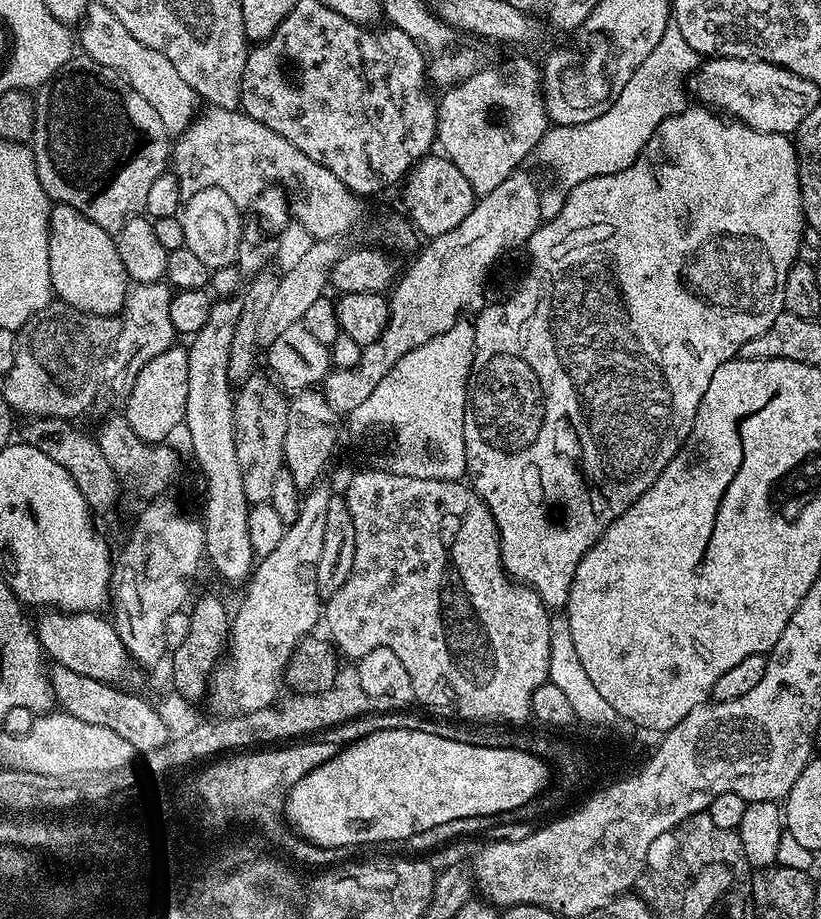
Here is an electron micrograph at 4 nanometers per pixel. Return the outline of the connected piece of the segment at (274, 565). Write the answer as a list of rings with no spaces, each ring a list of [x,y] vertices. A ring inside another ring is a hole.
[[[324,482],[317,483],[316,487],[303,493],[298,518],[294,518],[294,522],[285,527],[277,548],[271,554],[259,557],[258,563],[253,567],[246,584],[248,593],[230,620],[226,655],[216,665],[210,681],[210,700],[212,696],[213,706],[220,711],[217,713],[253,712],[275,704],[281,695],[280,686],[282,688],[285,668],[292,652],[299,641],[313,631],[312,627],[321,623],[322,597],[316,585],[316,567],[318,557],[322,554],[322,538],[326,538],[326,510],[330,507],[333,495],[333,489],[328,489]]]

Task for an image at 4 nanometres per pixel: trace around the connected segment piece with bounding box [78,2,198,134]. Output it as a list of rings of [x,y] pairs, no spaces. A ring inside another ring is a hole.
[[[99,2],[87,5],[78,31],[78,44],[84,47],[81,48],[83,55],[102,66],[117,68],[126,82],[130,82],[130,86],[138,90],[146,102],[150,102],[150,107],[158,114],[158,118],[162,118],[162,126],[166,126],[169,134],[185,132],[194,119],[192,107],[198,104],[198,97],[178,74],[178,70],[174,70],[174,62],[170,62],[166,54],[158,54],[158,50],[142,46],[142,42],[138,42],[138,38],[134,38],[134,34],[130,34],[130,30],[126,30],[126,26],[122,26],[122,22],[118,22],[118,18],[114,18],[114,14]]]

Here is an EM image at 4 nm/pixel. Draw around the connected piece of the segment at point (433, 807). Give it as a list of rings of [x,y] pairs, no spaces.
[[[378,730],[378,734],[370,734],[366,739],[341,747],[336,755],[331,756],[322,766],[310,770],[295,784],[282,805],[282,815],[292,831],[311,844],[323,848],[347,850],[355,844],[384,844],[387,840],[403,842],[422,830],[430,830],[434,826],[442,826],[446,822],[454,822],[462,818],[496,815],[502,811],[514,810],[523,803],[530,802],[536,795],[548,788],[550,784],[550,768],[543,759],[532,752],[523,752],[517,748],[495,748],[494,746],[466,746],[466,742],[450,742],[450,738],[437,738],[434,734],[422,734],[422,730]]]

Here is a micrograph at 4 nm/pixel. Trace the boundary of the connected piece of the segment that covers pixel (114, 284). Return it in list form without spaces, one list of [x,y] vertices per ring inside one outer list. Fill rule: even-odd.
[[[56,204],[48,218],[48,249],[53,293],[63,303],[95,316],[114,316],[124,307],[130,281],[118,258],[113,233],[65,204]]]

